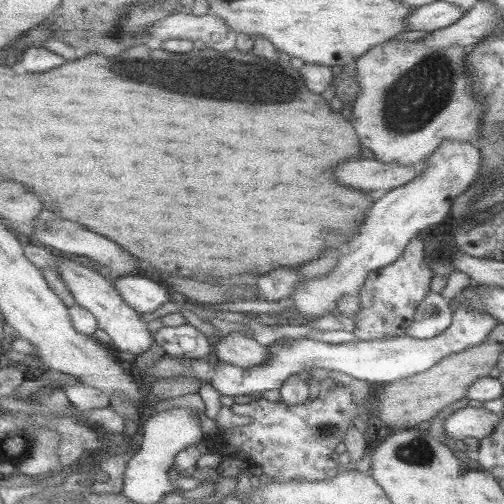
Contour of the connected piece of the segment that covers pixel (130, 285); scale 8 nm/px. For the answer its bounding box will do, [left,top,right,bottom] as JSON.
[114,276,176,313]

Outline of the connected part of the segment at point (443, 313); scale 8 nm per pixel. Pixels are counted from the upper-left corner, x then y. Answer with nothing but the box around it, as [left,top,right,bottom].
[406,292,454,338]

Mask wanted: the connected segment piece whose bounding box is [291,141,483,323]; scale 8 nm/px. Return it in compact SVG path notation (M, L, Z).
M445 141L428 158L426 162L427 170L423 170L421 176L404 187L395 188L391 192L384 192L380 199L375 202L367 220L363 222L359 234L352 239L349 252L340 257L341 262L326 276L314 278L309 282L302 282L302 286L296 290L291 299L294 302L293 308L298 311L299 318L301 315L305 323L327 314L337 315L338 302L347 295L359 295L363 285L366 284L367 277L372 272L385 268L402 257L407 245L414 238L429 235L435 229L444 227L451 219L451 207L454 205L454 200L461 193L465 193L475 182L479 182L479 178L483 174L482 160L482 151L477 146L473 146L473 142Z

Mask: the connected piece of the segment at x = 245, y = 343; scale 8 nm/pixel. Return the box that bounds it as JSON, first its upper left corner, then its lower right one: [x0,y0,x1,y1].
[214,330,270,368]

